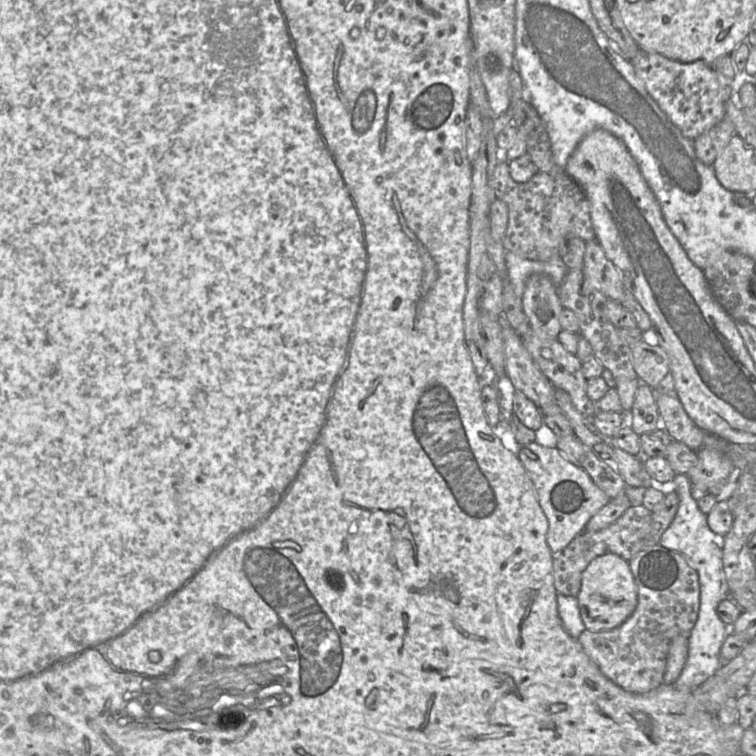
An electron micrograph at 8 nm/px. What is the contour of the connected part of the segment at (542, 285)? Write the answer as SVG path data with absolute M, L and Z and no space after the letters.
M544 274L530 276L521 300L530 327L542 337L558 339L563 330L559 318L564 308L552 280Z

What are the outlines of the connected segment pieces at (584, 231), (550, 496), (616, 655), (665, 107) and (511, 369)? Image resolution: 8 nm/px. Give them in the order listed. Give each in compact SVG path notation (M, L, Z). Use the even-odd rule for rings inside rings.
M501 155L501 158L499 159L495 167L494 174L493 174L493 189L495 192L495 197L505 202L509 209L509 221L508 221L506 234L503 240L503 245L507 252L510 251L517 254L520 257L527 258L534 261L546 261L550 259L552 256L559 254L559 248L560 248L561 242L567 235L575 235L581 238L585 242L596 240L596 235L594 232L594 228L593 228L591 216L590 216L589 200L585 192L581 188L581 186L576 181L574 181L571 177L569 177L564 171L560 171L559 173L537 172L528 182L518 183L512 179L509 171L508 162Z
M531 442L520 446L517 456L533 482L539 504L548 519L547 545L556 555L585 530L588 521L611 499L582 467L571 463L556 447Z
M657 544L647 546L629 561L637 586L637 605L633 613L618 627L592 632L585 629L577 641L600 671L623 690L636 694L648 693L663 683L671 640L677 635L688 636L694 627L700 605L698 573L682 554Z
M640 51L629 61L650 96L686 138L694 141L725 117L733 80L718 75L713 65L703 60L683 63L646 51Z
M503 315L500 320L504 340L506 375L515 389L523 392L539 409L556 403L556 388L536 366L523 344L522 337L508 325Z

